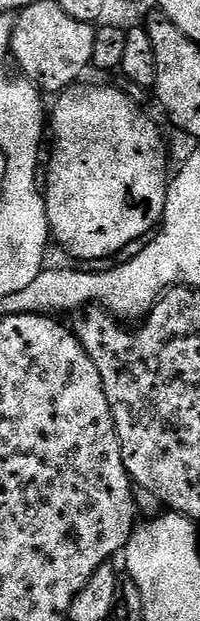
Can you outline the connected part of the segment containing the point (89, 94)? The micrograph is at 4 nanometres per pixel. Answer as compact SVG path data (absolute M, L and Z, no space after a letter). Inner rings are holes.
M77 83L74 85L69 85L67 89L64 90L63 93L59 94L55 98L56 106L51 106L50 109L50 141L52 137L52 162L48 165L48 185L46 181L46 192L44 193L44 206L46 207L46 211L48 212L48 228L50 230L50 237L53 242L56 241L61 245L62 248L65 249L66 252L69 253L72 257L77 257L77 262L80 263L100 263L100 262L92 262L92 261L100 261L103 257L113 257L115 258L123 249L135 246L135 241L139 239L139 237L147 238L149 234L153 232L161 224L164 208L166 207L166 203L168 202L168 186L170 184L170 172L168 173L168 149L164 146L164 137L160 134L160 129L155 125L154 122L151 121L150 118L147 117L146 114L143 113L142 110L139 109L138 106L135 105L134 102L131 101L130 98L127 97L126 94L123 93L120 89L111 89L108 85L84 85L85 83Z

